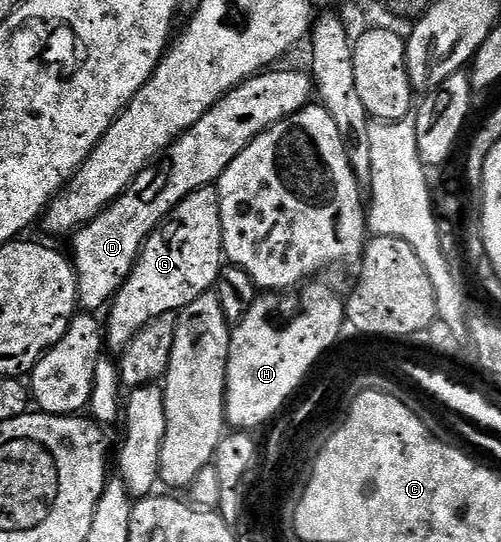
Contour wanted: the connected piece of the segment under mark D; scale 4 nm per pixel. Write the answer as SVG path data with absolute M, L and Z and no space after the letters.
M269 68L252 78L247 78L242 85L234 87L229 94L224 95L222 100L218 100L205 112L202 120L198 120L198 124L191 126L181 138L168 145L167 150L156 161L150 163L124 189L124 193L119 194L100 215L71 235L70 261L76 270L76 301L81 311L100 312L111 303L130 276L132 269L136 267L144 241L164 223L165 216L171 210L178 208L178 204L186 200L186 196L198 192L203 186L215 184L222 176L222 172L230 168L234 156L242 152L242 148L246 148L258 135L266 132L274 124L290 117L313 101L314 83L311 73L304 71L303 74L300 70L280 69Z

